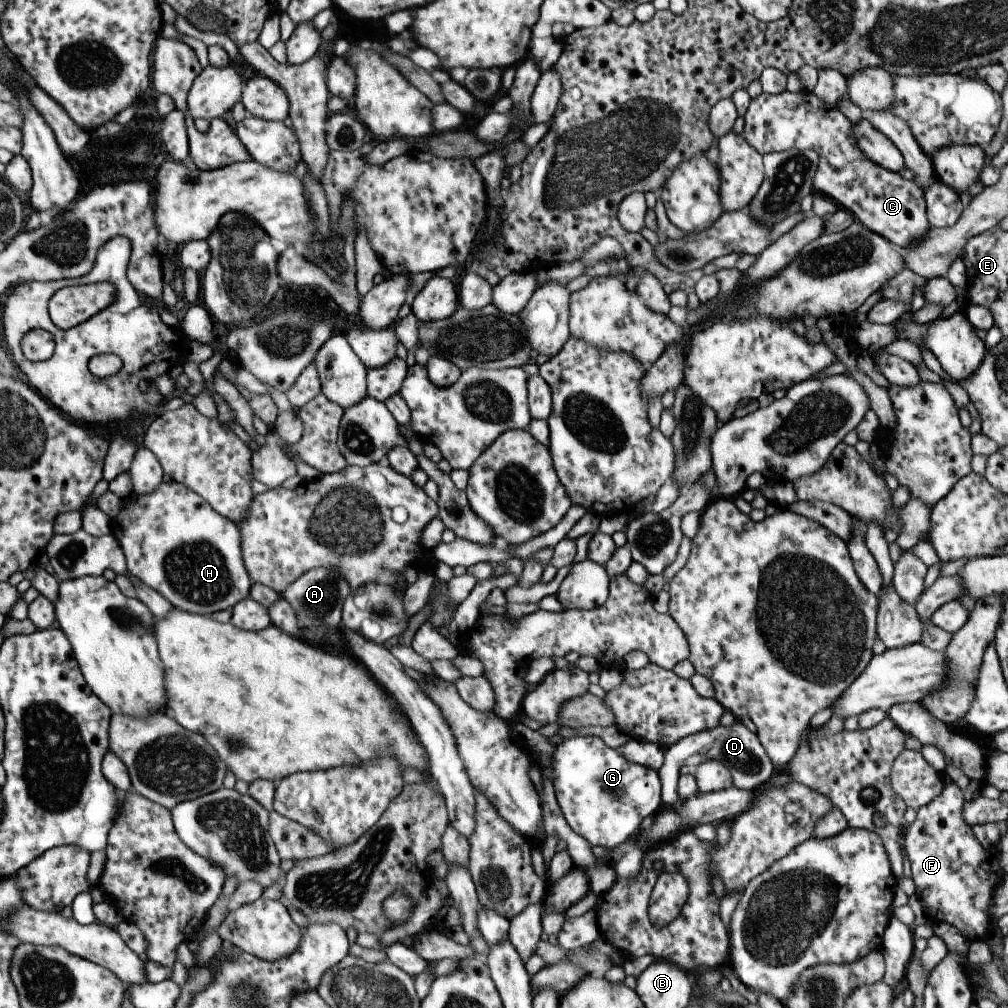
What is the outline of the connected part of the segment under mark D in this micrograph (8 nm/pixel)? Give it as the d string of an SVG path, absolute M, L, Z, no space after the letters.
M739 719L730 726L722 726L720 723L712 729L702 730L695 734L680 738L675 744L671 744L664 751L663 766L659 768L658 776L661 778L660 797L663 808L677 809L682 802L676 793L675 781L681 767L694 768L698 764L715 761L721 763L732 778L732 786L743 790L755 790L759 785L765 784L774 773L773 766L765 749L761 746L757 735L751 733Z

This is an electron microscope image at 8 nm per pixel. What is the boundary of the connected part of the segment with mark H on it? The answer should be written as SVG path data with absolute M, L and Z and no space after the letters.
M172 481L166 484L162 482L149 494L132 495L127 500L122 501L121 508L115 515L115 518L111 520L111 523L115 523L115 528L111 529L111 534L118 540L119 546L124 554L126 571L137 578L138 581L141 581L143 585L148 586L150 589L159 593L165 600L168 600L173 608L188 613L209 616L212 612L217 610L229 610L236 602L248 596L252 582L248 577L241 558L240 536L236 524L231 522L228 518L222 517L218 512L215 512L198 494L195 494L181 483Z

